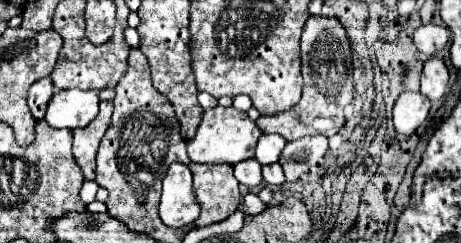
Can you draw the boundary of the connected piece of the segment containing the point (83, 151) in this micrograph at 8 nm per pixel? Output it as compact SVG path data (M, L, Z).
M100 102L100 112L94 118L94 122L90 122L90 126L86 126L82 130L72 132L72 153L76 163L82 166L86 180L96 178L96 150L100 146L104 132L110 126L112 110L114 110L114 102Z

